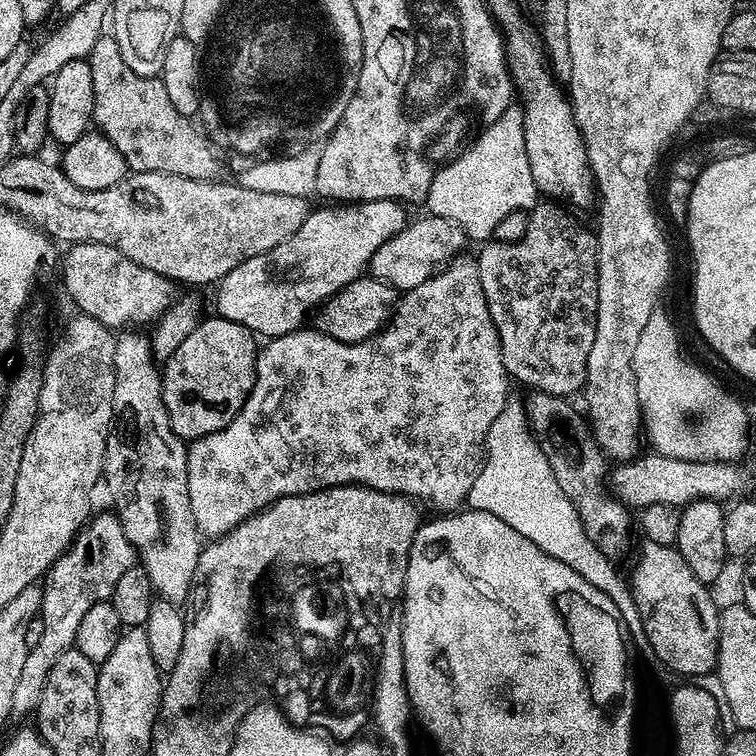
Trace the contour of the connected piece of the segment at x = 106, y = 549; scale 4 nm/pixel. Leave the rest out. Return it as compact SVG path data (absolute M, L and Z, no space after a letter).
M108 512L101 516L93 515L83 531L72 541L68 551L46 573L39 615L45 623L45 630L38 646L28 649L22 675L18 677L18 686L14 686L13 717L24 716L27 712L28 715L35 713L42 698L42 686L46 686L46 674L50 674L50 666L58 662L67 648L75 645L82 614L86 614L86 610L98 602L111 601L118 578L122 578L126 570L137 567L136 547L126 538L119 516Z

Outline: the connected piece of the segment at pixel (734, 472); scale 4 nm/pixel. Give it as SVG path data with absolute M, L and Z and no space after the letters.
M659 454L644 455L617 463L610 472L612 495L627 504L629 509L639 510L655 504L683 506L691 504L693 500L728 502L743 493L740 491L744 488L744 472L739 468L739 463L726 460L683 460Z

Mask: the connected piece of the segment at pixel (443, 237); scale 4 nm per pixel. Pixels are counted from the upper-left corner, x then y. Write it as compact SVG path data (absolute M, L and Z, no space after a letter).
M431 214L424 215L416 221L405 225L397 235L391 236L378 248L374 258L369 264L371 275L391 285L398 292L417 289L435 272L450 261L455 259L467 245L468 239L465 232L452 218L438 218Z

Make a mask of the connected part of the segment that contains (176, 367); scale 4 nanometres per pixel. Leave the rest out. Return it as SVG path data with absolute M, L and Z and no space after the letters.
M212 314L209 320L208 317L201 319L194 334L190 334L190 338L186 338L186 342L182 342L182 346L178 346L178 350L174 350L174 354L163 361L160 389L170 426L180 440L191 442L206 434L214 434L225 428L238 414L238 410L242 410L256 381L257 351L257 337L245 324L230 322L219 314Z

